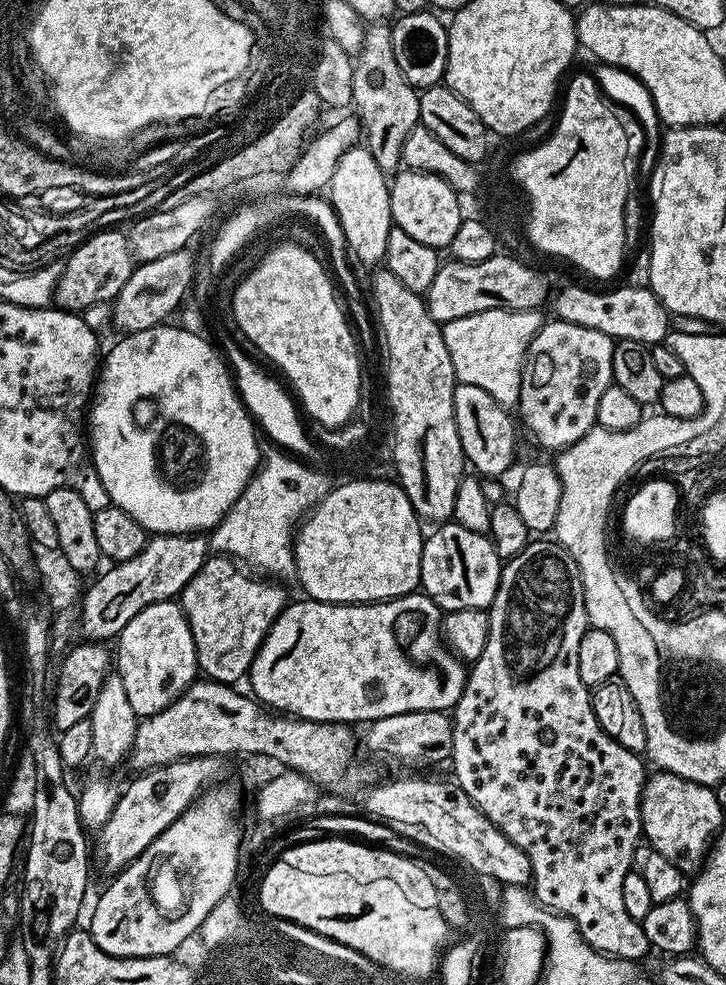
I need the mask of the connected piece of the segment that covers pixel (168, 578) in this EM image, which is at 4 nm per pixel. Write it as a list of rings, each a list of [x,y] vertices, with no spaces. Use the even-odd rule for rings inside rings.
[[[153,535],[141,552],[134,554],[134,558],[113,563],[108,569],[105,567],[95,577],[97,580],[83,589],[78,604],[79,635],[88,642],[108,642],[108,639],[111,641],[119,637],[120,631],[130,618],[134,618],[134,614],[146,610],[146,606],[154,602],[179,597],[186,582],[198,574],[209,555],[210,540],[207,535]]]

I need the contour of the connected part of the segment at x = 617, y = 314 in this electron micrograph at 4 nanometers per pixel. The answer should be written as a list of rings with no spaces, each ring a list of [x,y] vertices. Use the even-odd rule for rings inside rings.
[[[572,284],[564,288],[551,301],[555,319],[574,322],[578,326],[590,326],[590,330],[602,330],[613,340],[633,340],[646,345],[663,344],[668,339],[670,313],[664,303],[652,292],[651,287],[612,288],[609,292],[591,292]]]

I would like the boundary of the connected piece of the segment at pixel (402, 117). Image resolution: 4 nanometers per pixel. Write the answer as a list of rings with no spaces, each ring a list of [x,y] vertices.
[[[372,22],[365,27],[362,46],[354,56],[352,74],[351,107],[360,121],[363,143],[385,174],[395,173],[402,164],[402,142],[406,142],[406,134],[420,122],[420,92],[406,82],[402,70],[398,70],[398,62],[394,62],[392,30],[387,23]]]

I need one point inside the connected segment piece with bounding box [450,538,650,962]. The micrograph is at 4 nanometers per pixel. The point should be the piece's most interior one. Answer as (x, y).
(528, 750)

